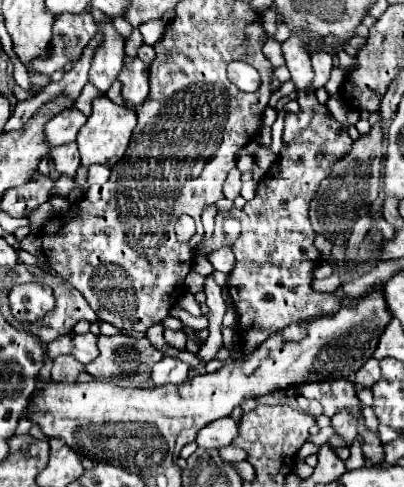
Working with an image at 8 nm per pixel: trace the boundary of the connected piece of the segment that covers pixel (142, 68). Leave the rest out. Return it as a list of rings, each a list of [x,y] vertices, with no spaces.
[[[138,57],[128,59],[118,75],[118,81],[122,83],[122,97],[132,107],[140,105],[148,93],[148,65]]]

